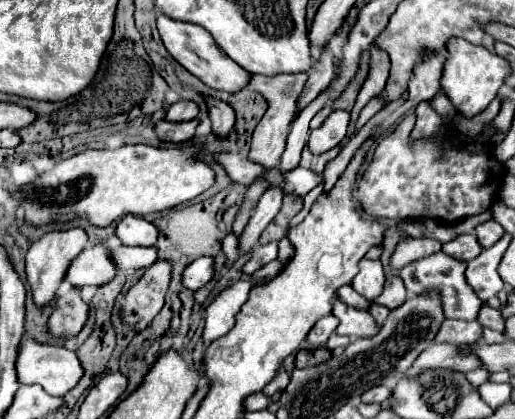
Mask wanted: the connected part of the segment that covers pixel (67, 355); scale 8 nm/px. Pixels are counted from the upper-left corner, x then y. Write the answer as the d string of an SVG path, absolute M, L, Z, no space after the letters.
M24 340L20 344L18 360L16 360L16 372L18 372L20 384L40 384L52 396L64 396L84 376L84 368L82 368L76 352L66 350L64 346L38 344L34 340Z

